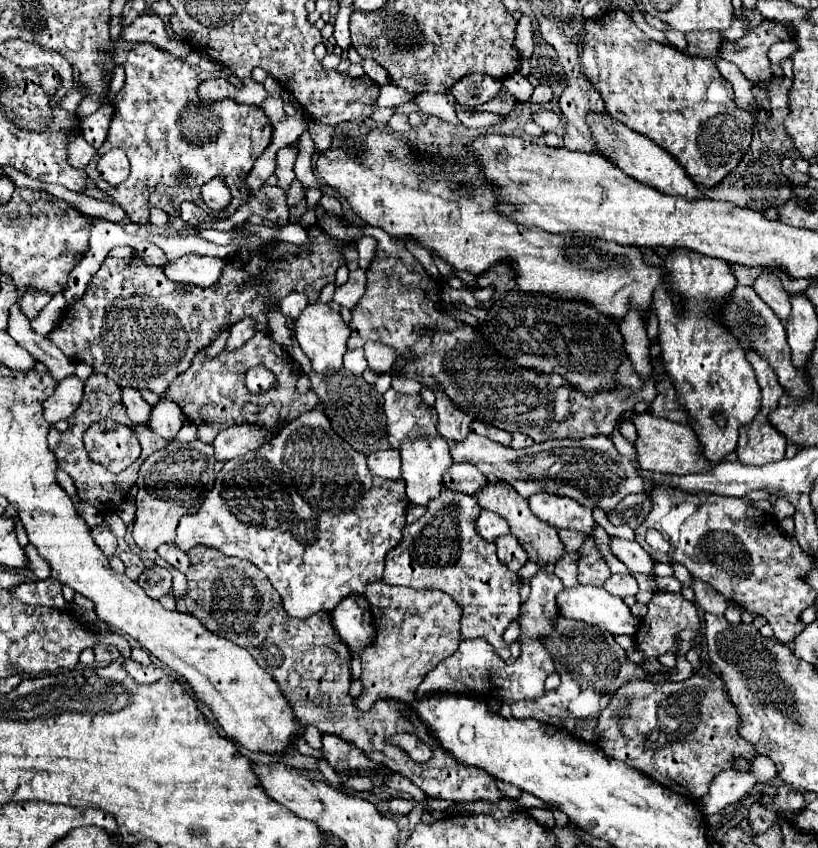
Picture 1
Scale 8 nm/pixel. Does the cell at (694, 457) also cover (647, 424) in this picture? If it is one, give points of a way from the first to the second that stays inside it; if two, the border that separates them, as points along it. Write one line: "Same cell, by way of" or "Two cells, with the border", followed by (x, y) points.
Same cell, by way of (663, 440)

